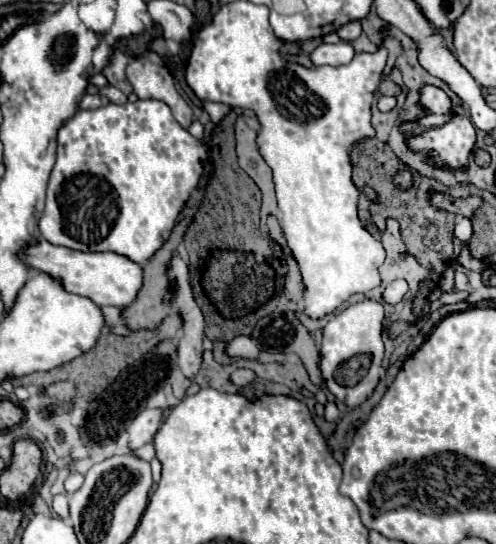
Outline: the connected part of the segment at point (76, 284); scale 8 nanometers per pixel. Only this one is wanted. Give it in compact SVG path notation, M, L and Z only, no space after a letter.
M44 237L38 239L36 245L26 247L20 257L34 269L40 269L52 277L62 279L64 287L70 293L82 295L92 299L96 305L114 305L114 307L128 307L136 301L144 271L138 263L128 257L120 257L112 251L98 251L98 253L82 253L68 247L56 247L48 243Z

